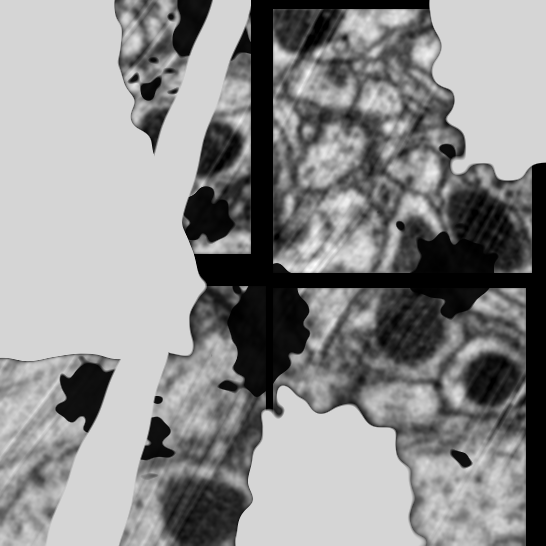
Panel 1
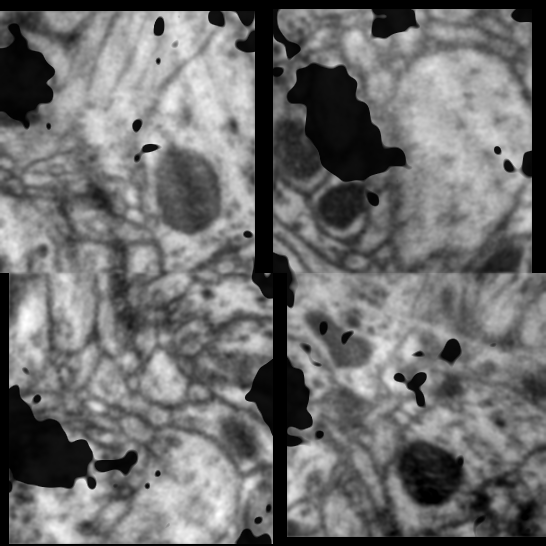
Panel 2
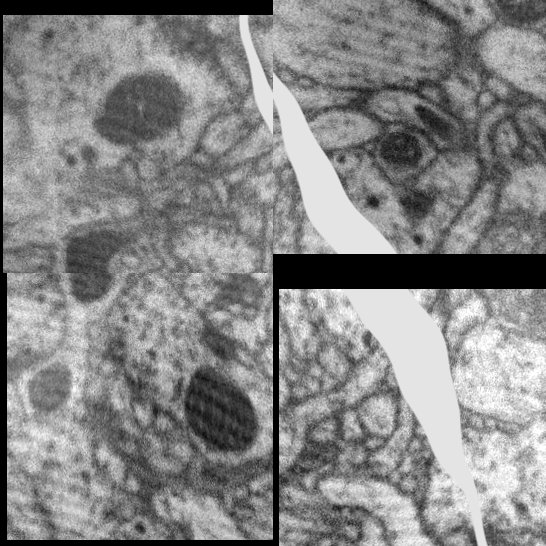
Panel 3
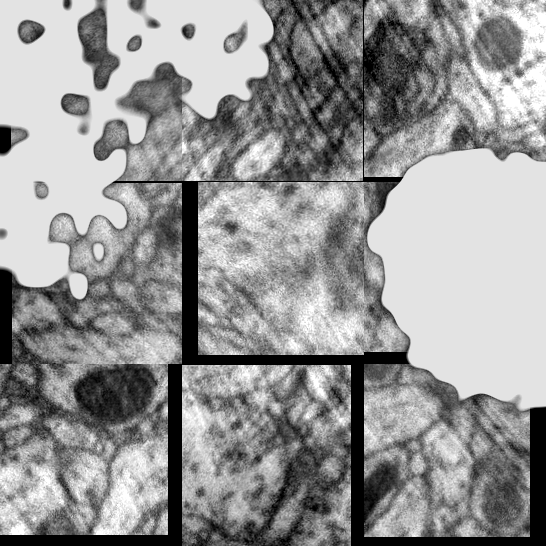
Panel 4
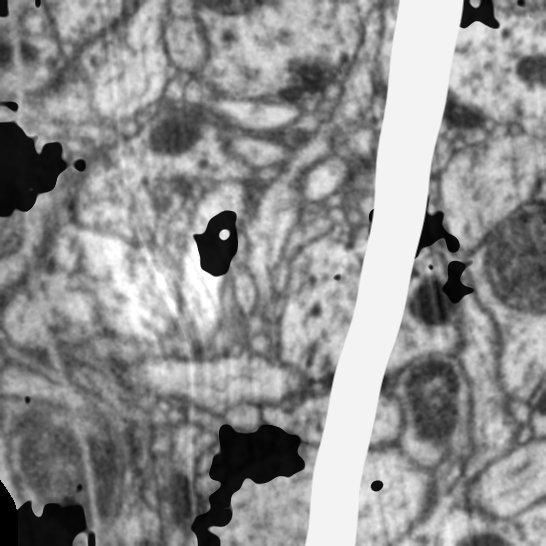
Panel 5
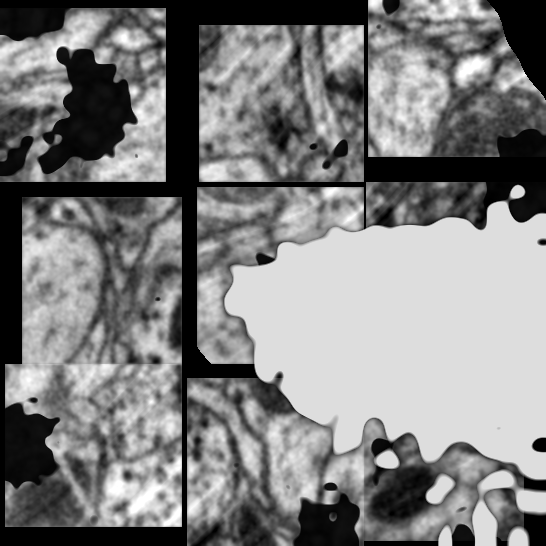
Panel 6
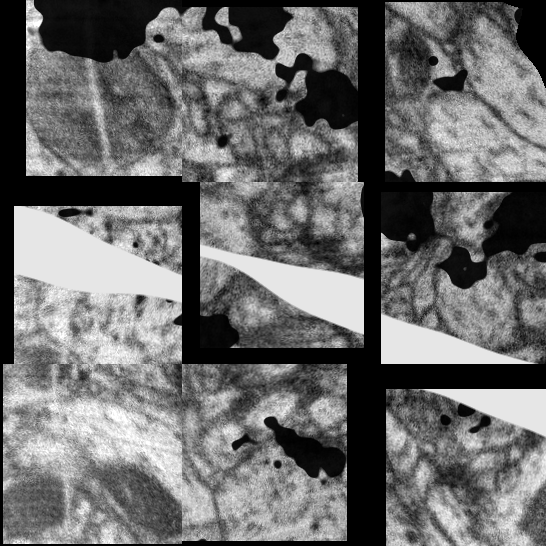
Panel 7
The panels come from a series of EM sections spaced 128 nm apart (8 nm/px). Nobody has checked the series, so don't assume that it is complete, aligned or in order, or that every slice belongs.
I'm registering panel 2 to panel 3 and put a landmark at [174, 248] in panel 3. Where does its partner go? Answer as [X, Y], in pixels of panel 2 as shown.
[42, 180]

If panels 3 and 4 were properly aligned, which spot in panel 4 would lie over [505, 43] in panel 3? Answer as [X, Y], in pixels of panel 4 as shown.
[391, 408]

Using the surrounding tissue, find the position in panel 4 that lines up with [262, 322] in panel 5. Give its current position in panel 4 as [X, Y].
[282, 30]

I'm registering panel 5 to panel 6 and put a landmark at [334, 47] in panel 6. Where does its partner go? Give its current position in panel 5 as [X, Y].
[457, 76]

